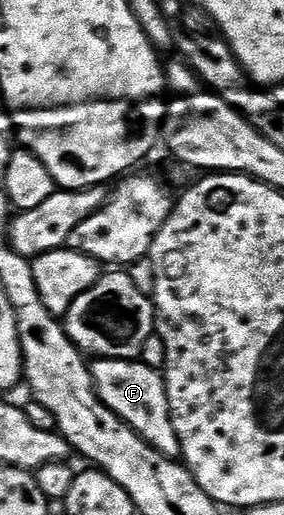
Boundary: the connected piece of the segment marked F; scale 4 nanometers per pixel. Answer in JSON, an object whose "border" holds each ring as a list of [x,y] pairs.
{"border":[[[102,358],[91,363],[90,369],[92,371],[92,382],[96,385],[96,397],[102,400],[102,404],[106,406],[110,410],[110,412],[119,416],[123,422],[126,423],[127,426],[134,431],[134,433],[139,436],[142,440],[146,440],[151,444],[155,450],[158,452],[165,454],[168,458],[180,458],[180,445],[178,444],[178,436],[174,432],[174,424],[170,420],[170,404],[168,403],[168,397],[166,396],[166,388],[164,387],[164,376],[163,373],[159,370],[155,370],[154,368],[150,368],[146,365],[145,362],[141,362],[139,360],[125,360],[122,358]]]}

